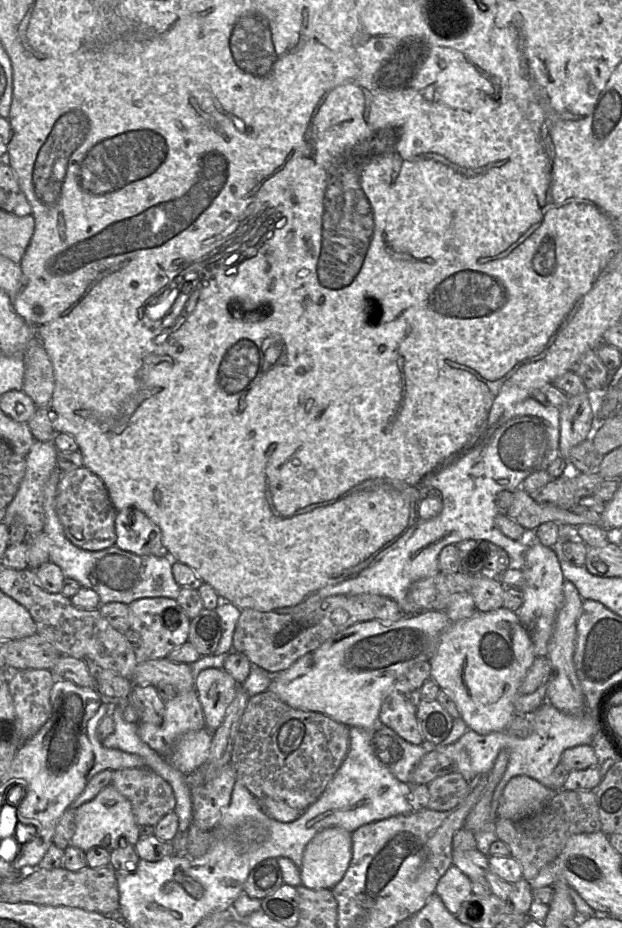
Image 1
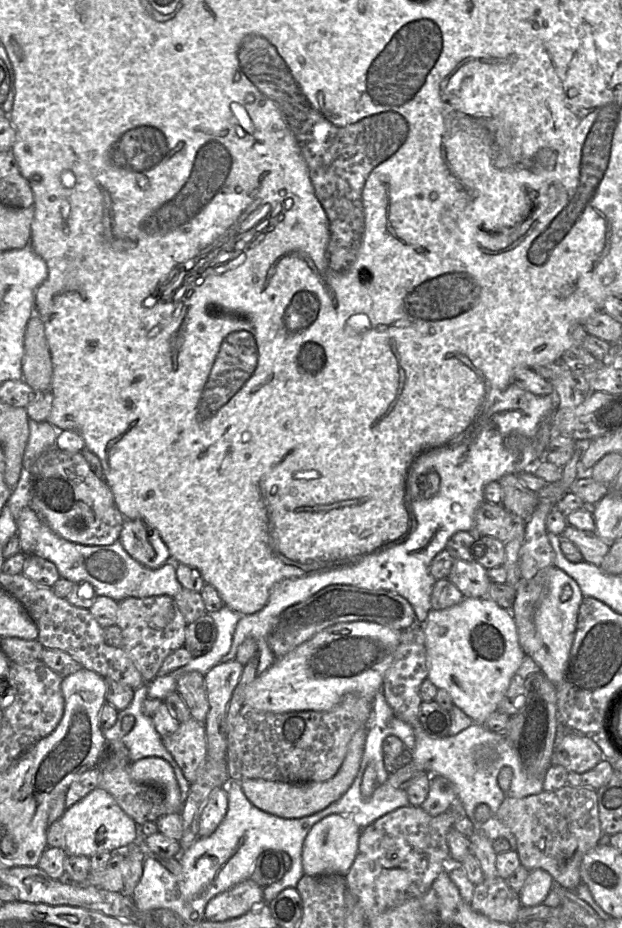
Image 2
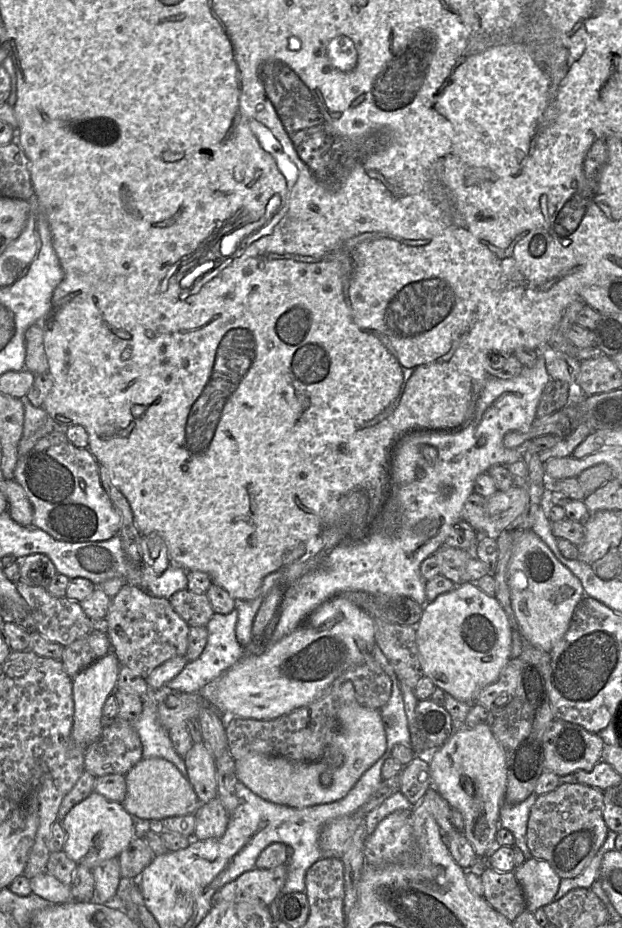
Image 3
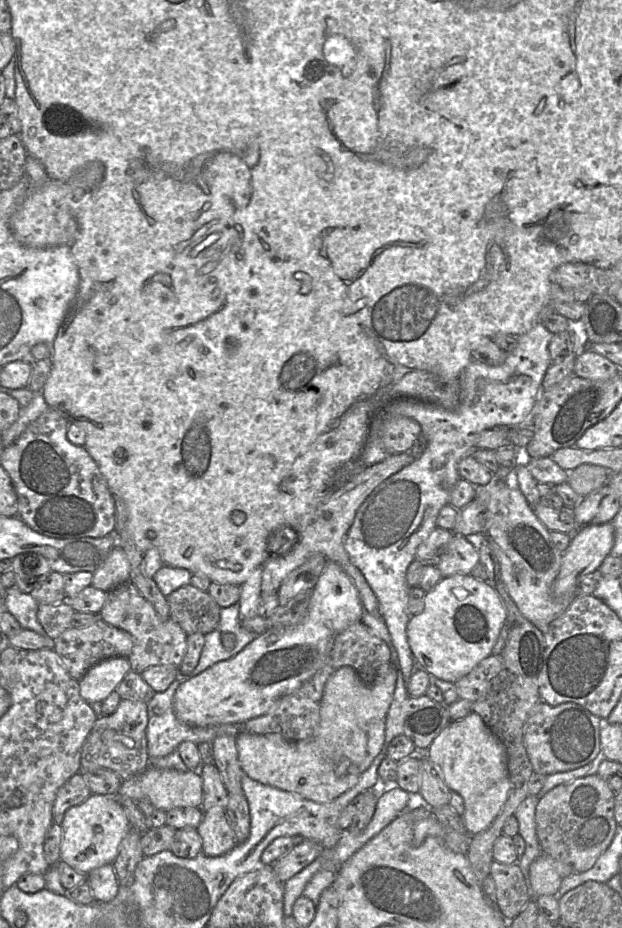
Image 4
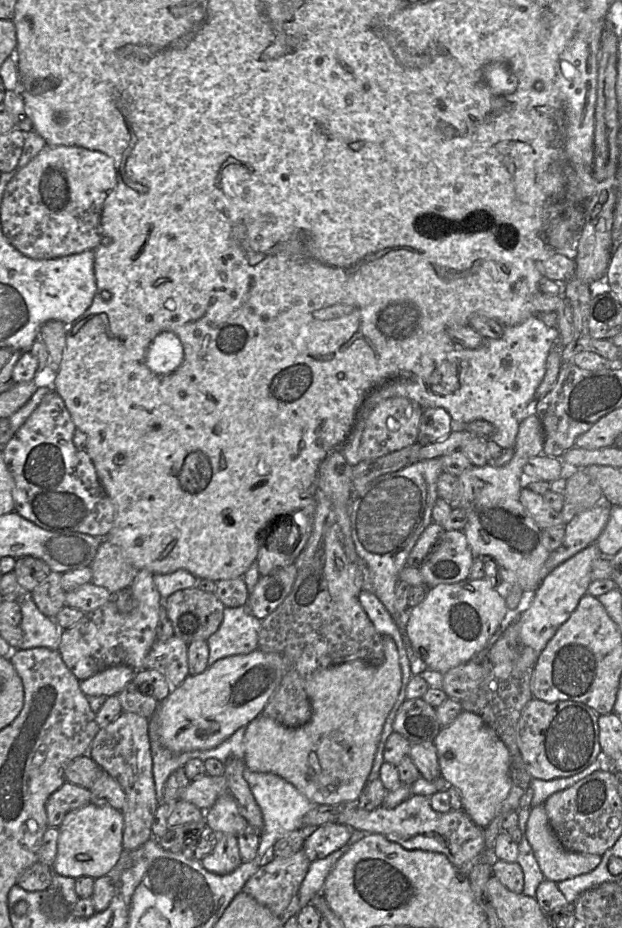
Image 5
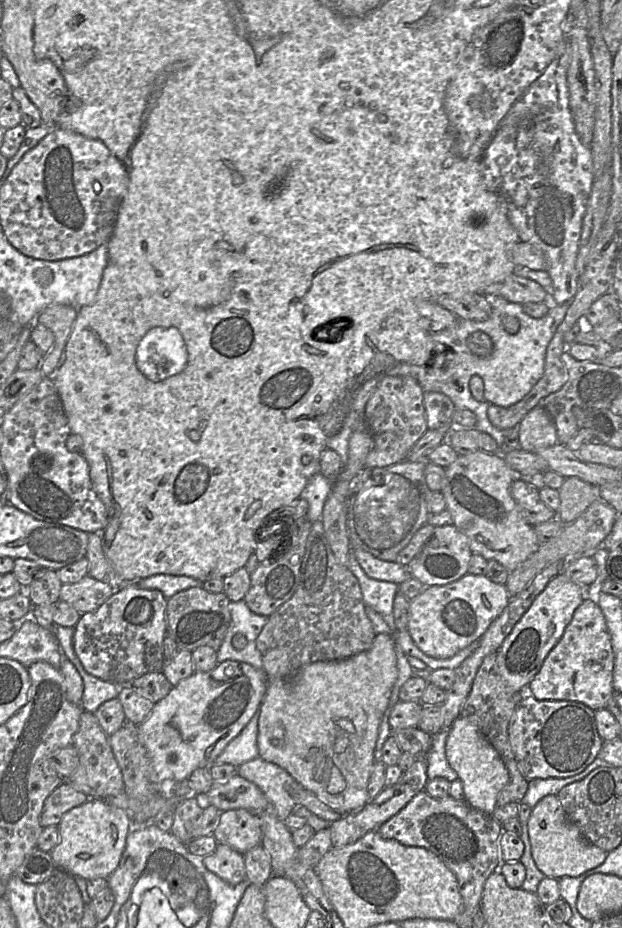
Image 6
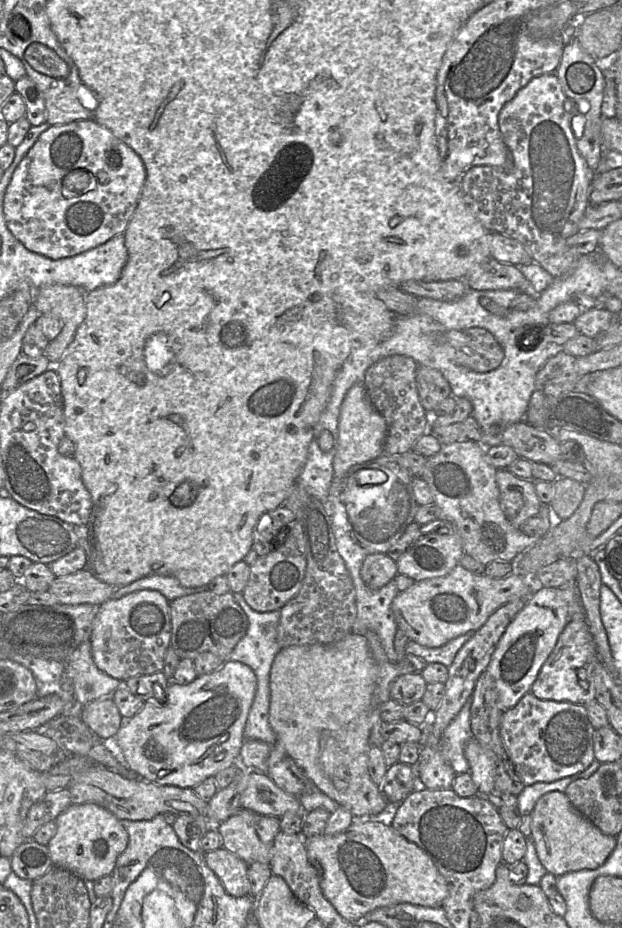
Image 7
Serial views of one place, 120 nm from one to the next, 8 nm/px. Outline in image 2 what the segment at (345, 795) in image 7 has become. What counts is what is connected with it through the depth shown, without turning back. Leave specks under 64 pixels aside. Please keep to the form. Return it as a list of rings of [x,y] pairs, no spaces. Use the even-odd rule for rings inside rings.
[[[359,728],[352,736],[346,757],[337,773],[324,782],[286,783],[263,779],[246,779],[241,782],[248,800],[260,810],[280,818],[302,818],[325,809],[337,801],[352,785],[361,764],[367,737],[367,728]]]

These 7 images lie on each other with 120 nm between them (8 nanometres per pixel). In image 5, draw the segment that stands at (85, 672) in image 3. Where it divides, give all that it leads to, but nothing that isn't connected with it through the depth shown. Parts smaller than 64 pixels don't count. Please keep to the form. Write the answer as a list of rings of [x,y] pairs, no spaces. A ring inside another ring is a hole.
[[[126,665],[108,667],[79,682],[85,696],[117,695],[124,686],[133,681],[135,671]]]

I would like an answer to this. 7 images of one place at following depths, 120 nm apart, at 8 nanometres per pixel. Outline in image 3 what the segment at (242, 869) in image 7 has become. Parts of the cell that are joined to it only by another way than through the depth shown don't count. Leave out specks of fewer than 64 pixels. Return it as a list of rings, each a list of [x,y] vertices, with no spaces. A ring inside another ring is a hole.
[[[218,797],[201,803],[194,812],[195,828],[193,837],[197,840],[220,838],[226,830],[228,813]]]

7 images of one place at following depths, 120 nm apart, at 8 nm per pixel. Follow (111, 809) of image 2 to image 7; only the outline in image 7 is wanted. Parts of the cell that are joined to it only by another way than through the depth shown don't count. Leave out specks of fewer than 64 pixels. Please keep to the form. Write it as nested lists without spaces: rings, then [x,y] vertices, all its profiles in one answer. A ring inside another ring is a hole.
[[[95,803],[71,804],[61,812],[55,820],[57,831],[47,847],[53,865],[75,874],[82,880],[95,881],[103,876],[111,875],[118,856],[125,850],[128,833],[121,821],[110,811]]]

